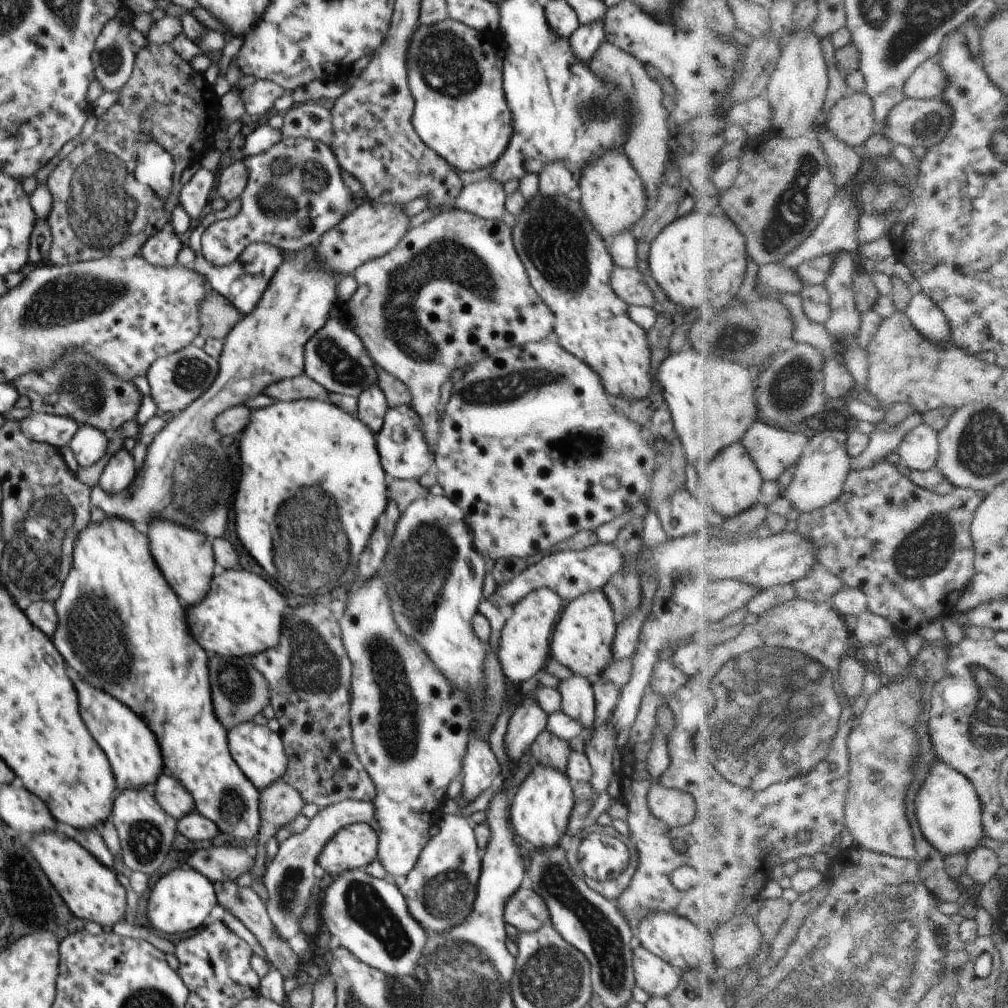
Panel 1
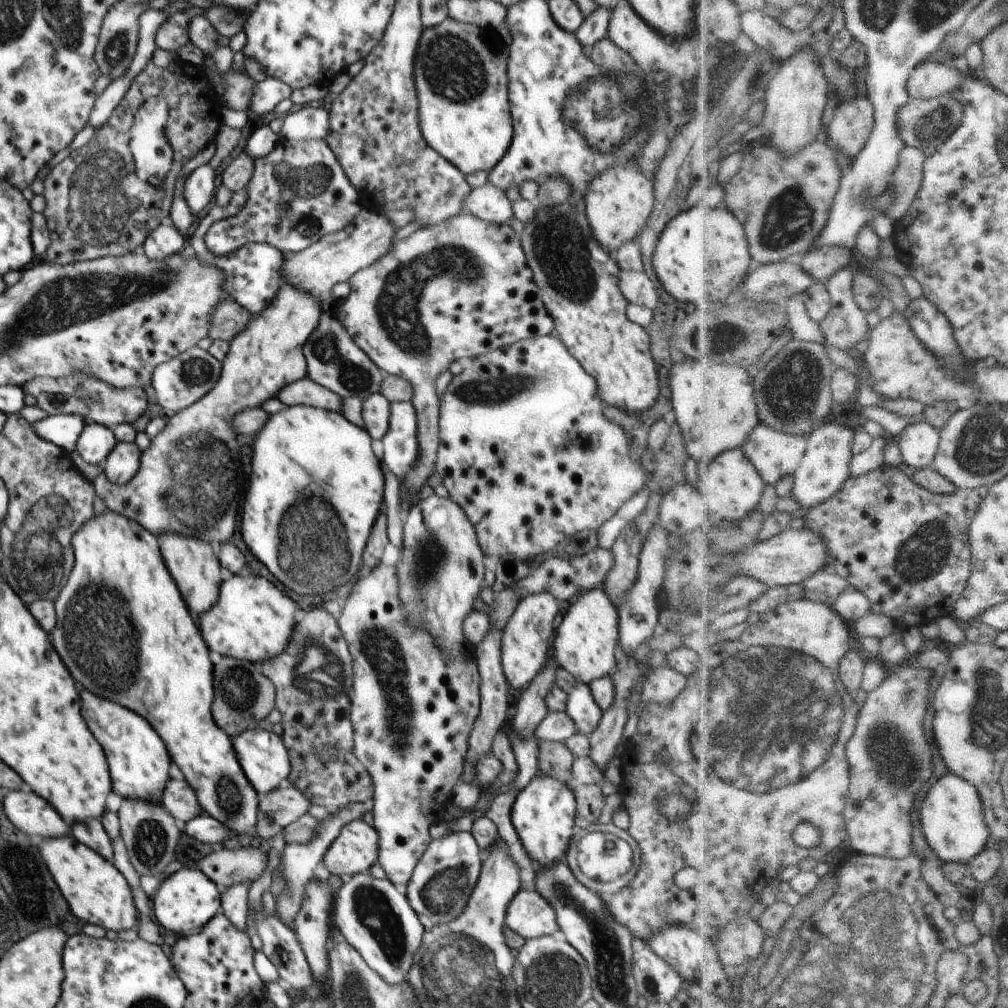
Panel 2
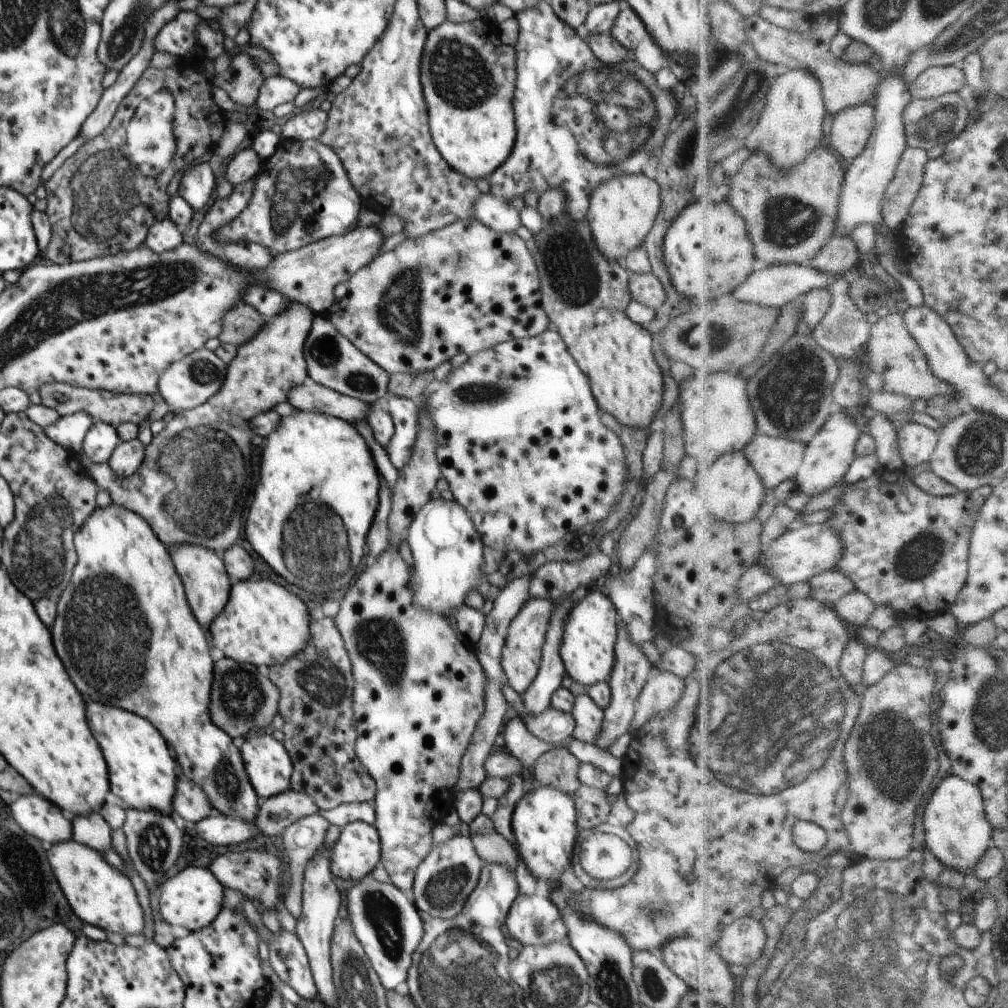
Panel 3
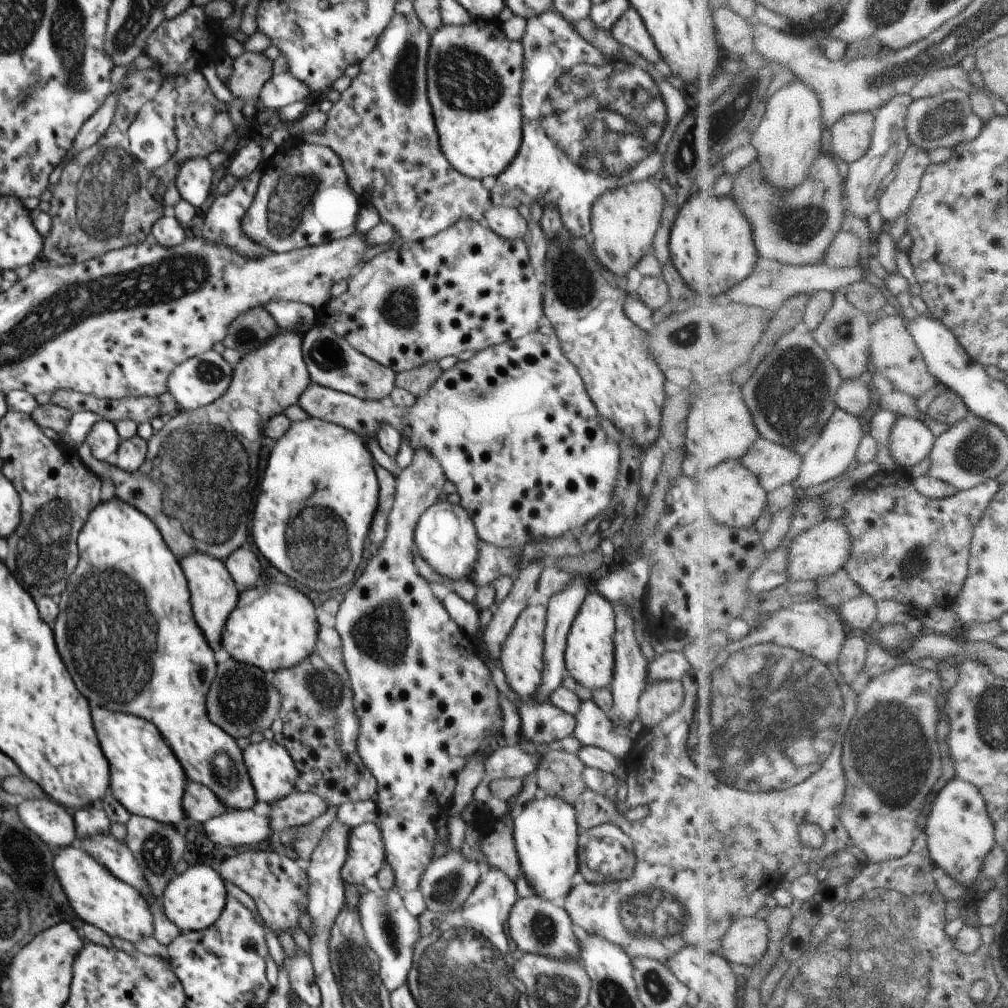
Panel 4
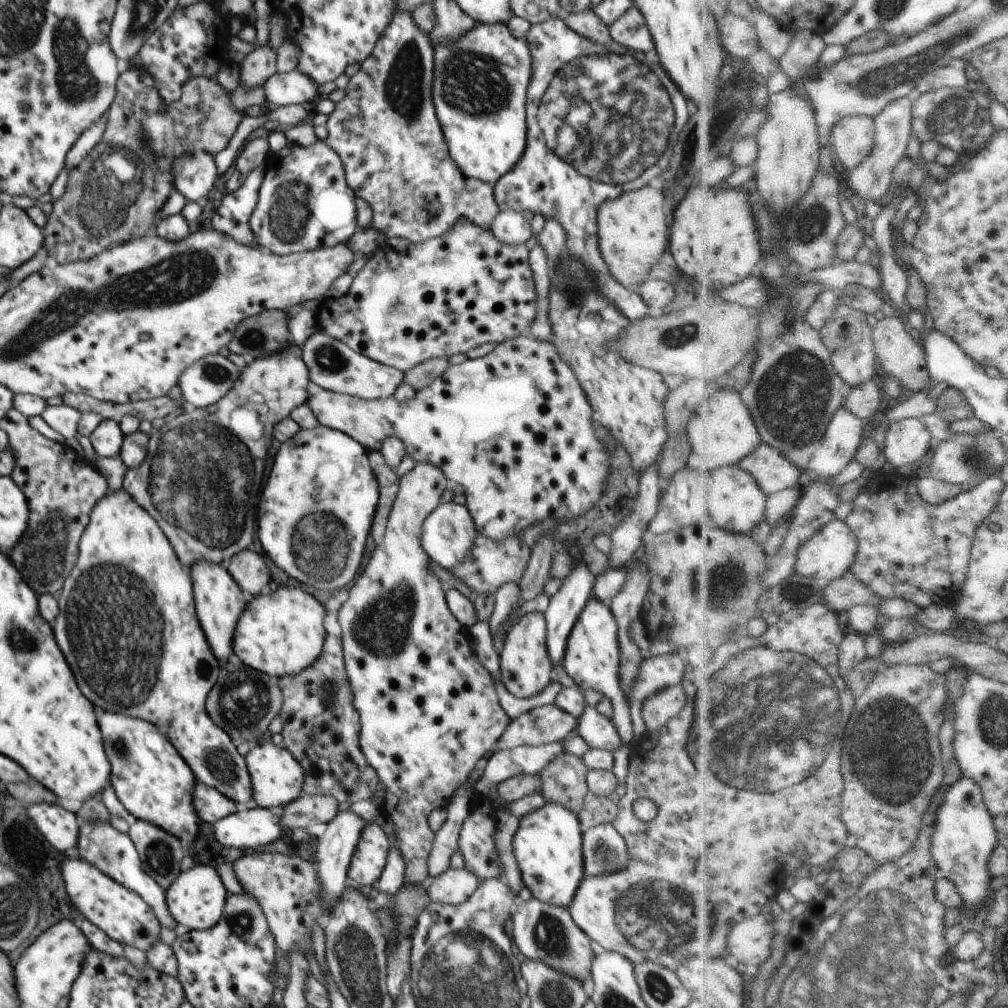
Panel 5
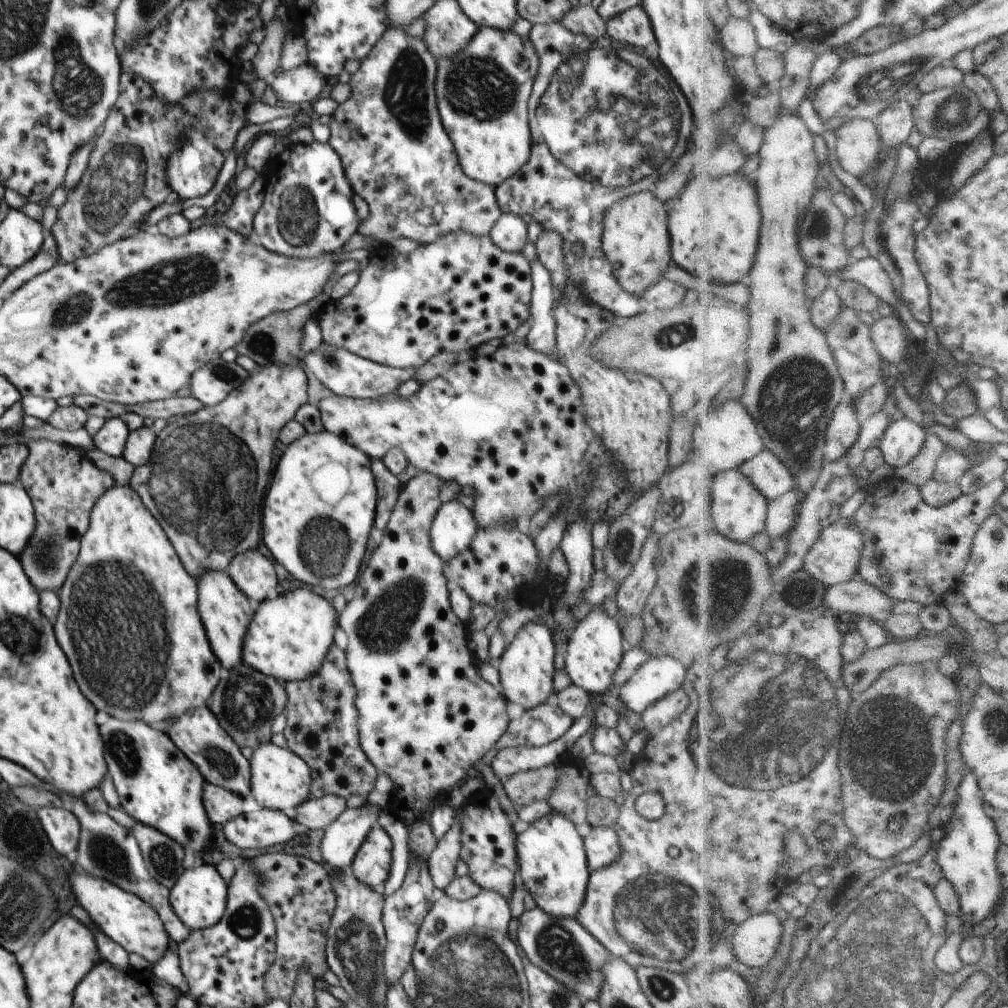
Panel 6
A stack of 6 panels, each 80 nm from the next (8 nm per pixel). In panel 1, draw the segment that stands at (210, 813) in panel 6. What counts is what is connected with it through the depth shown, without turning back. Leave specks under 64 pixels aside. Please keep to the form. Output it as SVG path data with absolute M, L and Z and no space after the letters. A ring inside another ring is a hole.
M162 773L155 785L153 797L167 815L178 820L196 810L191 792L178 779Z

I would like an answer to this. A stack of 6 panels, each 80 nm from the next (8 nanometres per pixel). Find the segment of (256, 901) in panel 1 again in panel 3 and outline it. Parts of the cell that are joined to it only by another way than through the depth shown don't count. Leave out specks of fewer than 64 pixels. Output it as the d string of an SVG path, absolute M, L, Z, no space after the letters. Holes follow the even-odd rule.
M285 929L280 936L273 934L269 952L270 965L282 982L294 988L304 1003L318 999L309 958L298 937Z

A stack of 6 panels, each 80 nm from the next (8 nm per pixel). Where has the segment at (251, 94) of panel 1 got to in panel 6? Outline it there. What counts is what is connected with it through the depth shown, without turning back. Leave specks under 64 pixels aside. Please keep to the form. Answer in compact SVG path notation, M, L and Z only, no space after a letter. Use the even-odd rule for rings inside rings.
M309 63L283 71L273 78L273 88L279 102L290 102L307 108L318 100L329 80Z

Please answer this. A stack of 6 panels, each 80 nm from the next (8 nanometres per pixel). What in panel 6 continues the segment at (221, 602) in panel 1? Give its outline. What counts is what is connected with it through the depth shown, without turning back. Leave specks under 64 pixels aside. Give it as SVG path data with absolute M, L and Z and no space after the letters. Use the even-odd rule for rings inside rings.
M312 590L277 592L274 599L257 604L243 640L243 663L276 681L304 681L314 677L323 666L334 643L338 616L334 606Z

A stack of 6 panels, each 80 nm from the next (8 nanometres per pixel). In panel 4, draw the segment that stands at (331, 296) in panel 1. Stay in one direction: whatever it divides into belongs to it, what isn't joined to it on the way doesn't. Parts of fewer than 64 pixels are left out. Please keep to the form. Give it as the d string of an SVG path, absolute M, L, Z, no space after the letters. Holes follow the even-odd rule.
M279 328L279 333L272 337L268 342L260 345L254 352L244 355L241 361L233 369L233 377L231 378L230 386L228 390L214 402L208 404L208 406L201 406L195 411L179 410L177 416L174 416L168 423L166 423L157 434L153 434L147 441L147 455L146 460L142 463L142 466L134 472L126 472L121 468L118 468L112 463L112 461L99 461L91 451L89 444L84 441L78 446L79 455L81 461L93 472L96 473L104 482L106 479L110 479L115 486L115 496L126 501L128 504L135 506L138 510L141 510L154 524L158 527L160 534L166 541L166 544L170 547L170 550L174 553L174 556L180 561L191 553L206 553L214 558L220 559L224 562L228 556L230 556L236 549L248 544L248 532L250 532L250 522L252 522L252 508L254 508L254 502L258 498L258 488L260 488L260 482L258 482L258 450L263 446L262 438L265 436L264 430L267 426L267 422L273 417L284 414L285 410L292 405L299 404L299 396L307 389L307 386L311 383L311 378L308 374L307 364L303 357L302 350L302 335L291 333L290 331L284 331Z

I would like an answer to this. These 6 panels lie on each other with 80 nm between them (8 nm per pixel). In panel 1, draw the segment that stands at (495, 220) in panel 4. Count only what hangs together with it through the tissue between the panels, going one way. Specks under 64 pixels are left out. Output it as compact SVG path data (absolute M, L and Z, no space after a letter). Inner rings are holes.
M490 177L465 185L457 199L457 208L488 220L502 220L506 212L504 185Z

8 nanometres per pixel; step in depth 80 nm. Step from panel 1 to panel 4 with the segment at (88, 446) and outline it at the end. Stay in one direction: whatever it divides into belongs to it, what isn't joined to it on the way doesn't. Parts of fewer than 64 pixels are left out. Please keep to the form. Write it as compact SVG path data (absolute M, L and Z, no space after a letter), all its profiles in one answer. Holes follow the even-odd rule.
M100 419L87 434L85 441L89 444L92 454L99 461L112 461L121 443L116 424Z

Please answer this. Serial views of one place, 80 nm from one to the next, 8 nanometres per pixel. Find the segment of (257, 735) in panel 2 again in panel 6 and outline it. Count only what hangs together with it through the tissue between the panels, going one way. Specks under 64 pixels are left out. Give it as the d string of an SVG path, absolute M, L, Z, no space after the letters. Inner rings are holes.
M265 743L256 750L249 761L251 767L251 794L264 809L286 812L294 819L297 809L310 798L312 776L310 768L289 748L280 748L272 743Z

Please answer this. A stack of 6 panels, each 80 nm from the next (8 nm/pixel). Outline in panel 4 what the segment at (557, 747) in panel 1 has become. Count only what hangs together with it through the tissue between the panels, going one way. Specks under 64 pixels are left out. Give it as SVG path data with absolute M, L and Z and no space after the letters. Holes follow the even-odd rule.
M548 750L541 756L534 777L540 789L574 806L587 789L583 779L585 767L577 754Z

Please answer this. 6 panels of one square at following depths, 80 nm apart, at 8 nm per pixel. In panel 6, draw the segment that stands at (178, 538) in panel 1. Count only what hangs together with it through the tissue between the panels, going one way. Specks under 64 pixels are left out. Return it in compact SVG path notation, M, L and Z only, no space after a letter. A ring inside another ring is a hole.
M206 570L202 576L198 576L197 586L198 612L210 647L216 654L224 672L237 668L243 663L243 640L246 636L248 622L252 620L255 612L252 603L238 589L238 586L234 584L226 572Z

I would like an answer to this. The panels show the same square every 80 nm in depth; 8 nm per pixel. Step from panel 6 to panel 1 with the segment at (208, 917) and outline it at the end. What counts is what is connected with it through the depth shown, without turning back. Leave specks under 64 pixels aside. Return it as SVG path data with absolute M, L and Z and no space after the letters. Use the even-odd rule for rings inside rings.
M184 865L162 876L151 888L148 900L148 918L158 932L184 934L204 925L206 916L218 904L213 882L192 867Z

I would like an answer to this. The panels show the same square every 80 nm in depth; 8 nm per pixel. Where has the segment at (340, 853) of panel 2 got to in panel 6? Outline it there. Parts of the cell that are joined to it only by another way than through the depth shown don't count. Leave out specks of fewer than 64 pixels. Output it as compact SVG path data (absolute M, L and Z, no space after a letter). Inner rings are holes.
M377 824L370 830L352 862L353 876L383 894L392 863L391 837Z

